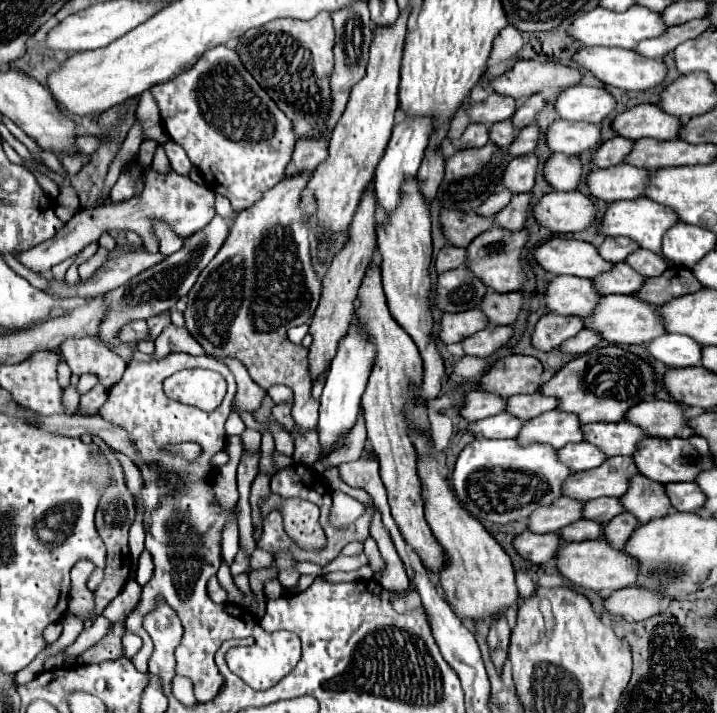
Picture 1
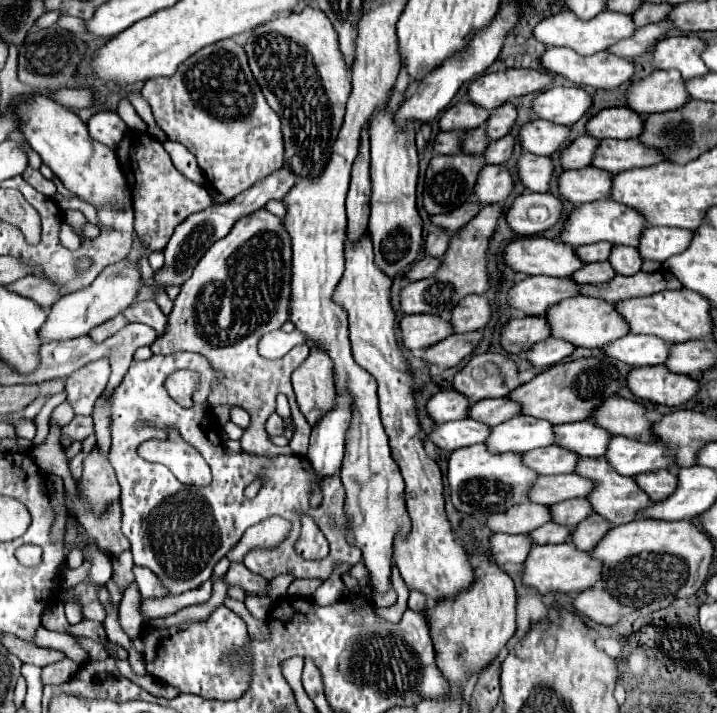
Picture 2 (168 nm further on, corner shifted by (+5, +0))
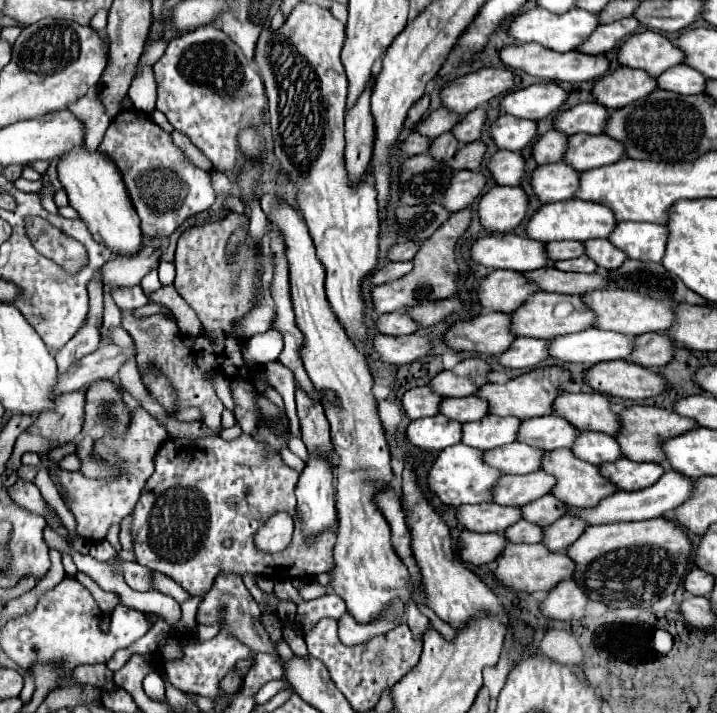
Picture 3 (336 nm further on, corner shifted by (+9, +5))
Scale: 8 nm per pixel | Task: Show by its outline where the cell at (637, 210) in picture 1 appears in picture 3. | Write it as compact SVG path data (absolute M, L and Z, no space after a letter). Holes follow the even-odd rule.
M560 200L552 204L540 206L532 218L526 224L526 236L538 242L552 242L552 240L590 240L590 238L606 238L610 230L614 230L616 218L612 216L612 210L602 204L586 202L586 200Z

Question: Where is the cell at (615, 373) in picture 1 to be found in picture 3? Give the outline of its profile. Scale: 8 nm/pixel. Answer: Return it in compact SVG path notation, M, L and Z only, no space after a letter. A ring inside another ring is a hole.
M558 366L552 368L536 368L528 374L522 374L518 378L508 380L506 384L484 384L482 390L478 390L478 398L484 398L488 402L490 414L496 416L516 416L520 420L534 418L534 416L546 416L550 414L550 404L560 394L560 384L568 382L570 374Z

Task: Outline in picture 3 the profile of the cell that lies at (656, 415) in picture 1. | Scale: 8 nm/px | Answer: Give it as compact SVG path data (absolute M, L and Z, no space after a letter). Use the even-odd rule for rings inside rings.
M558 394L552 404L552 414L570 422L576 430L594 430L614 436L620 430L618 416L610 410L604 394Z

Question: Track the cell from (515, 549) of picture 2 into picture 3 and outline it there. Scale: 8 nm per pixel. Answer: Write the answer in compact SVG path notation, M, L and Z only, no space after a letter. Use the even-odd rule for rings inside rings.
M462 530L458 540L458 556L460 556L460 544L462 544L462 558L468 564L488 564L496 560L496 556L502 552L506 538L500 534L474 534L470 530Z

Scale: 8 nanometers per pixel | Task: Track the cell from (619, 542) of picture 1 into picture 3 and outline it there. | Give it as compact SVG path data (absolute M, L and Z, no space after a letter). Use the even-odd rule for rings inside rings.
M558 518L558 522L544 528L542 544L552 552L564 552L586 528L586 522L578 522L578 518Z

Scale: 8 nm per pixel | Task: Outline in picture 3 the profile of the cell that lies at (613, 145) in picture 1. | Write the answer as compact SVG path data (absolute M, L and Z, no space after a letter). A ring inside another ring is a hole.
M548 130L532 144L532 158L536 160L536 164L560 162L566 152L566 142L568 142L566 134L558 130Z

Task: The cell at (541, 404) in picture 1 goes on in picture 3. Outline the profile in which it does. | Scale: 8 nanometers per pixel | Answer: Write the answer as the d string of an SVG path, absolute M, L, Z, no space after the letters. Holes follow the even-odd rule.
M466 396L466 398L446 398L438 406L438 414L458 420L458 422L474 422L478 418L484 418L488 414L488 402L484 402L478 396Z

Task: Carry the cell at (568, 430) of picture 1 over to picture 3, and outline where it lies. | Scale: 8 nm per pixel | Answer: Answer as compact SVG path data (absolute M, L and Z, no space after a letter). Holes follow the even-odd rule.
M486 414L486 418L478 422L466 422L462 424L462 444L490 450L504 444L514 442L514 434L518 434L520 420L514 416L500 418L494 414Z

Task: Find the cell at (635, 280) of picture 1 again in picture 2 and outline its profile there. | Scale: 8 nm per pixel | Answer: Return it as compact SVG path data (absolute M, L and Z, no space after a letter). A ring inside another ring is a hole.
M604 261L604 263L584 265L580 271L576 271L576 275L572 279L580 285L602 285L602 283L608 283L610 279L614 279L614 275L616 275L616 271L610 267L608 261Z

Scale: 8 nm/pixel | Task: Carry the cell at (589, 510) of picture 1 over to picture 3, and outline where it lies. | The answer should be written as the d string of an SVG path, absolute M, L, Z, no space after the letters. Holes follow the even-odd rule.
M546 494L530 504L524 504L520 510L522 510L522 518L532 522L532 524L538 524L538 526L550 526L552 522L556 522L558 518L562 518L562 502L558 502L558 498Z

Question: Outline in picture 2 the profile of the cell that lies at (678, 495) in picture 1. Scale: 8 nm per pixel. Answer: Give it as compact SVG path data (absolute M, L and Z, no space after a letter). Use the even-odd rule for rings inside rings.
M658 471L658 475L638 475L634 479L654 503L668 499L678 487L678 479L670 471Z

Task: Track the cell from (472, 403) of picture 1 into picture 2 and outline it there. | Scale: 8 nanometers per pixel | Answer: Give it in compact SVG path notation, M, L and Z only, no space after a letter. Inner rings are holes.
M450 389L450 391L440 391L436 393L430 401L428 401L428 413L434 419L434 423L446 423L446 421L456 421L456 419L466 419L470 417L470 409L472 409L472 401Z

